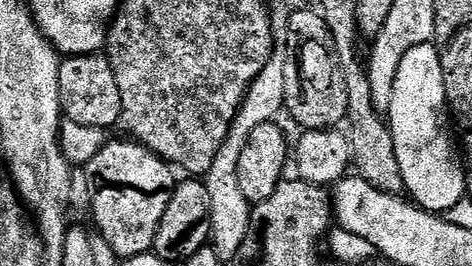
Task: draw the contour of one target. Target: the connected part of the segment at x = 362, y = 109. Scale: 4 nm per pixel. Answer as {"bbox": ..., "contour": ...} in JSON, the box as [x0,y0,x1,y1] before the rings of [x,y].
{"bbox":[344,60,405,194],"contour":[[[353,60],[344,65],[345,85],[349,91],[349,114],[348,123],[353,123],[351,131],[351,143],[353,146],[353,164],[355,165],[356,175],[362,180],[371,182],[384,192],[401,194],[405,192],[403,174],[399,170],[399,158],[395,158],[395,142],[393,132],[389,129],[388,123],[383,119],[382,113],[377,111],[375,102],[372,100],[371,82],[369,73],[363,64]]]}

